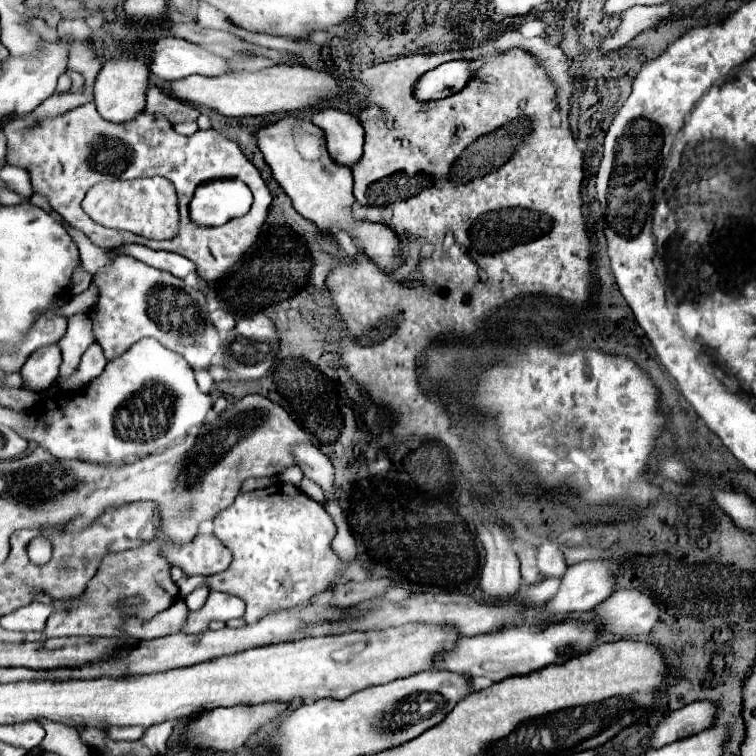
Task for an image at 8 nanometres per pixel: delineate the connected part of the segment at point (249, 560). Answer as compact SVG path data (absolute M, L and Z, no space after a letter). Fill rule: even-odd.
M275 484L269 488L239 492L235 502L213 518L213 534L221 540L223 546L227 546L233 552L233 562L225 572L207 576L207 586L211 590L223 590L227 594L243 598L247 604L245 612L247 624L259 622L263 616L271 614L273 610L303 606L315 594L331 588L335 580L339 582L339 578L345 572L345 566L331 550L331 540L337 534L335 520L319 502L305 496L293 484L285 486Z

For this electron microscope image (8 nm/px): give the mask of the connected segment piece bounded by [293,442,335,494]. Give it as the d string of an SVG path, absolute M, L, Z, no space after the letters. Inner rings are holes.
M299 442L293 448L293 456L307 478L315 480L325 492L333 494L335 468L333 468L331 460L317 446L313 446L309 442Z

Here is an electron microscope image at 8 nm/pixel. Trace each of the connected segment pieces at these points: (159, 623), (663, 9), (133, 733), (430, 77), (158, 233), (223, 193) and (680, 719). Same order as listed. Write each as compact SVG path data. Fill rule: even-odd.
M179 598L171 608L167 608L165 612L155 614L151 620L139 620L139 618L129 618L127 622L123 622L123 630L137 638L137 640L153 640L153 638L161 638L165 634L173 634L179 632L185 618L187 618L187 606L185 602Z
M663 4L663 6L633 6L627 12L623 12L621 16L621 24L617 26L617 30L603 38L601 42L601 52L615 52L619 48L623 48L627 42L631 42L639 32L653 28L655 24L659 24L663 18L669 18L673 14L671 4Z
M109 728L107 730L107 738L109 740L139 740L143 736L145 728Z
M455 60L443 66L437 66L435 70L429 70L417 80L413 88L413 96L425 102L425 100L439 100L461 92L467 86L467 80L471 78L471 72L467 66L469 62Z
M139 178L97 184L83 200L83 210L95 222L118 230L127 230L151 239L171 239L179 232L177 192L167 178Z
M215 180L195 190L189 212L197 224L221 226L245 216L251 208L251 190L241 180Z
M693 702L685 708L667 712L663 720L651 730L647 748L663 748L675 740L693 736L701 730L707 730L713 724L717 706L713 702Z

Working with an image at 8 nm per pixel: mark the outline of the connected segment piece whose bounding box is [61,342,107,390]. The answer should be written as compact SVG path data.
M93 342L83 354L79 370L73 376L61 380L61 388L63 390L79 390L79 388L87 386L93 378L97 378L103 372L105 364L107 364L107 360L103 356L103 350L99 348L99 344Z

